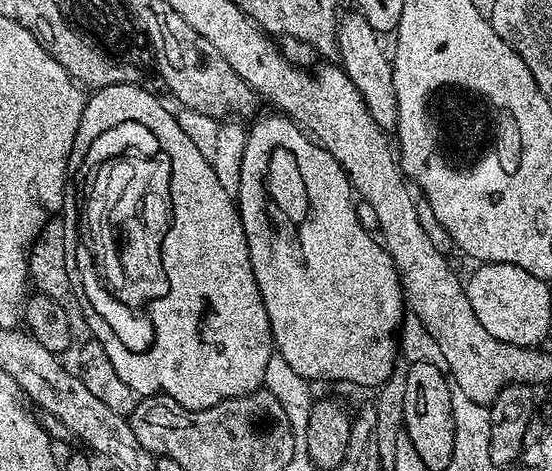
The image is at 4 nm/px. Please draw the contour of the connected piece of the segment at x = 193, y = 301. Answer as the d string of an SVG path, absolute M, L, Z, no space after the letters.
M131 82L114 84L95 91L84 103L64 181L62 221L66 232L66 272L70 276L71 293L76 293L84 322L92 333L89 335L106 348L110 364L114 364L118 376L130 384L136 395L165 394L186 408L205 410L227 398L249 394L263 387L266 364L270 364L274 353L272 329L266 316L266 304L262 304L262 292L258 292L258 280L254 280L250 248L246 244L246 232L242 228L240 207L235 197L218 184L211 161L204 158L202 152L194 148L190 136L178 128L178 120L174 120L171 109L142 87Z

